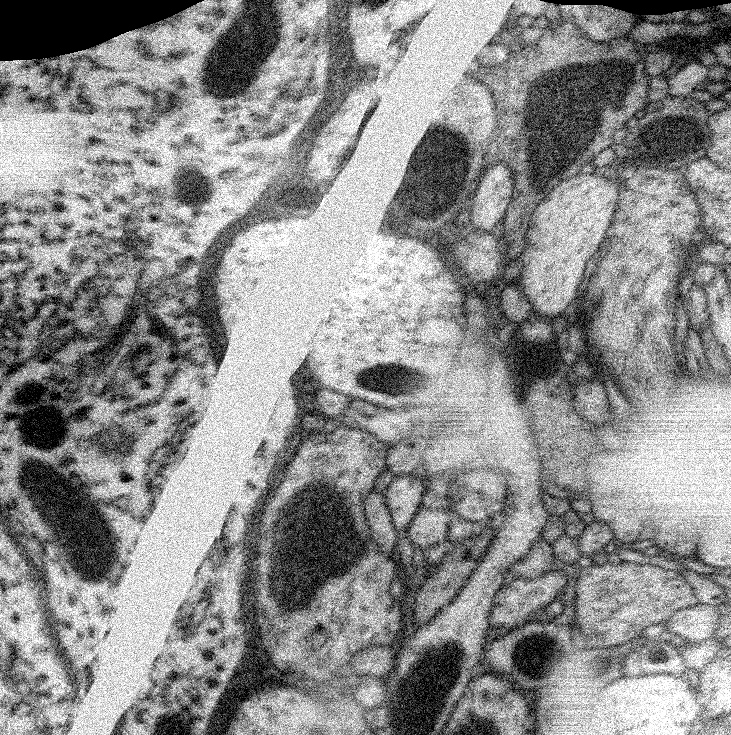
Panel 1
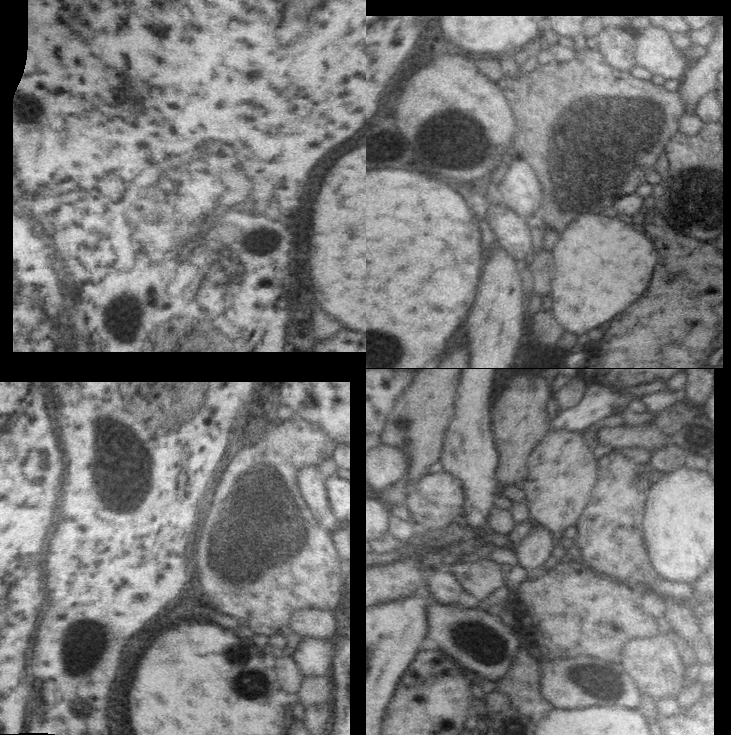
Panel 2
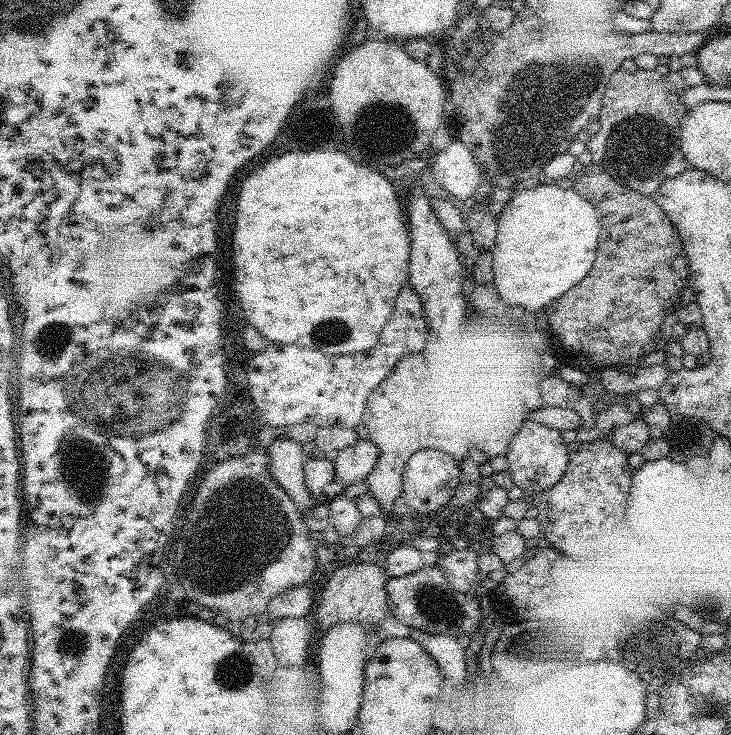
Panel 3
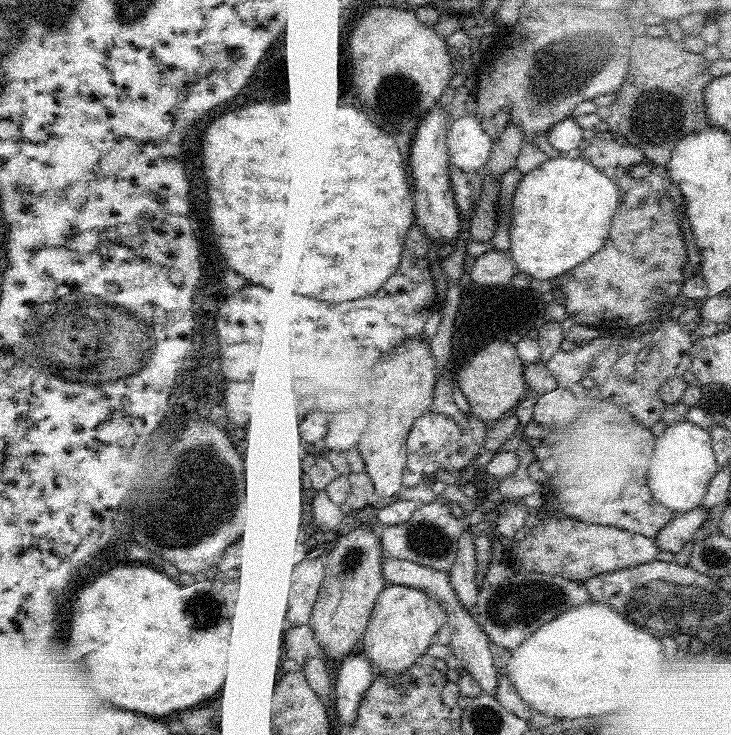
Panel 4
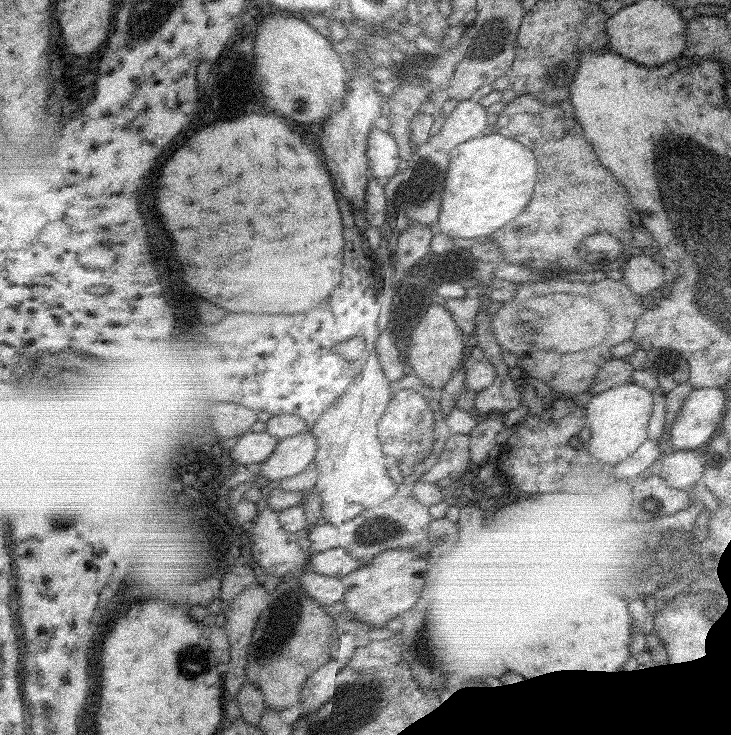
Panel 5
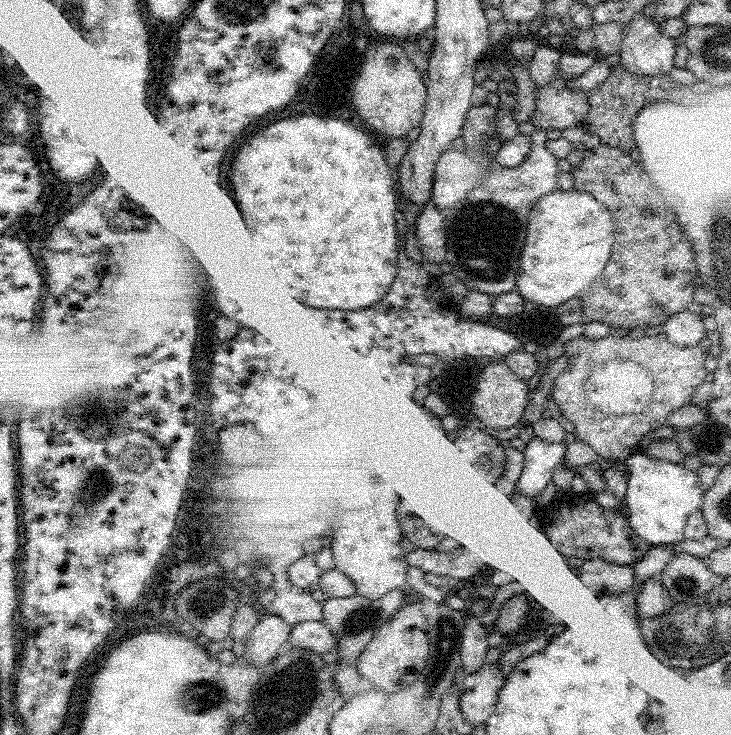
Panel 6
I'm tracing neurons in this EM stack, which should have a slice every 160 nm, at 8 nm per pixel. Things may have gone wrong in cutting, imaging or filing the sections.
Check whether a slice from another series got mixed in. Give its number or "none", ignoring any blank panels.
none

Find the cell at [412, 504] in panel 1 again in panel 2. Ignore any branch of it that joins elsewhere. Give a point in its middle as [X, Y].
[342, 495]

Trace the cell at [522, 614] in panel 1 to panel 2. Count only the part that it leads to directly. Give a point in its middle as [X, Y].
[445, 587]

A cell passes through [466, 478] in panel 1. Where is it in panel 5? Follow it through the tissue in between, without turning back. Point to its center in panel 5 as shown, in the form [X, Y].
[406, 429]

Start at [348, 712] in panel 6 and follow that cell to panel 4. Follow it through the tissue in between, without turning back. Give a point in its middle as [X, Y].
[356, 676]

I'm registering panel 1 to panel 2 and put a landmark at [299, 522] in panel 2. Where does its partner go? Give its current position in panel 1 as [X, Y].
[352, 544]

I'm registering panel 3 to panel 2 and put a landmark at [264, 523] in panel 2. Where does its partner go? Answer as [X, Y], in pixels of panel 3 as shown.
[248, 519]

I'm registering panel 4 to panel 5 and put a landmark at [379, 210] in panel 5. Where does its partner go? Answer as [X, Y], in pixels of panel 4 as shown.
[453, 208]

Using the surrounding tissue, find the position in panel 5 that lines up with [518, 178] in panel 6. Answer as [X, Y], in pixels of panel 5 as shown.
[444, 132]

